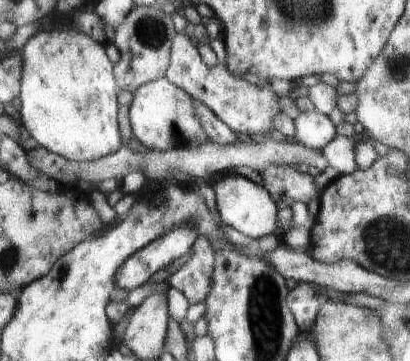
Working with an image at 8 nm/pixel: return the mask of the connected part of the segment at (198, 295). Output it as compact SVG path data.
M199 234L188 260L167 279L170 287L181 290L189 304L205 303L212 288L215 260L215 248L206 236Z

